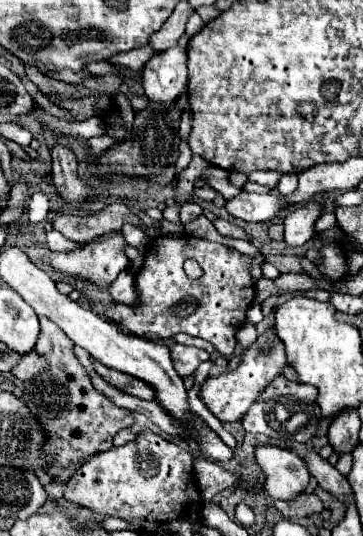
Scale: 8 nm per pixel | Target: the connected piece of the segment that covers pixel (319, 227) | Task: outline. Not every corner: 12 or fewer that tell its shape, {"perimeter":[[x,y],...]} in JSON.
{"perimeter":[[325,213],[317,219],[315,231],[323,233],[335,227],[335,215]]}

